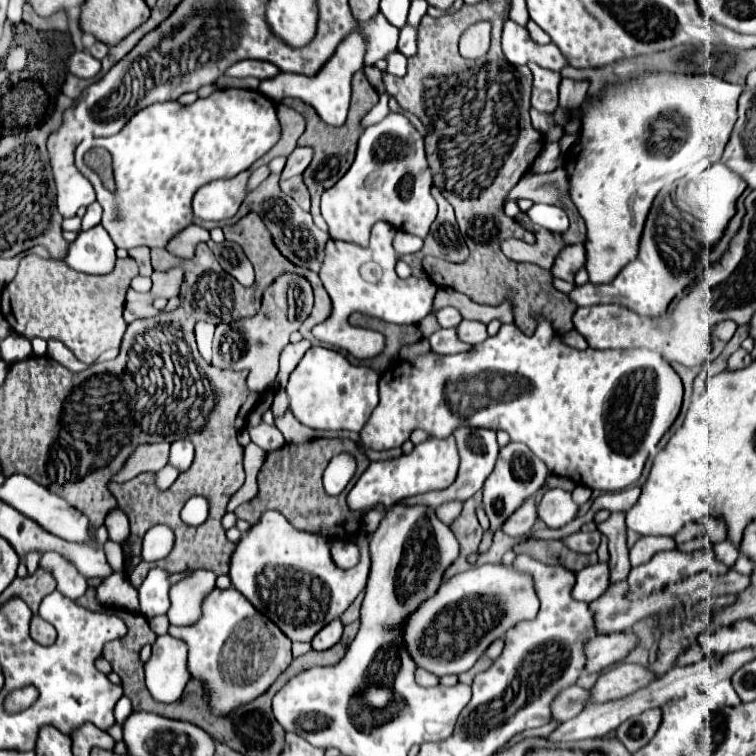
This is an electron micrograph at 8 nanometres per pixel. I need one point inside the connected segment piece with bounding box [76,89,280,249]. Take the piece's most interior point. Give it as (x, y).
(164, 153)

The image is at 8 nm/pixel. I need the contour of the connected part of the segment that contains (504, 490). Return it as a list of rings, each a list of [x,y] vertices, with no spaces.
[[[510,443],[506,447],[500,449],[500,457],[496,461],[496,469],[490,473],[488,481],[484,483],[484,511],[490,519],[490,529],[486,531],[486,537],[492,537],[496,533],[496,529],[500,529],[504,525],[504,521],[518,511],[526,499],[530,499],[544,483],[546,477],[550,475],[548,467],[526,447],[520,443]]]

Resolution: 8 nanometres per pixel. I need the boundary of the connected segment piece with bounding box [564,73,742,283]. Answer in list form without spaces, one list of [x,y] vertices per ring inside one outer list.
[[[646,73],[636,81],[616,85],[604,93],[600,105],[592,105],[584,113],[582,139],[564,155],[566,171],[572,177],[572,201],[586,221],[588,249],[586,271],[590,283],[610,283],[620,269],[638,255],[638,243],[646,215],[656,195],[672,185],[680,187],[696,181],[710,165],[720,163],[724,147],[730,141],[736,123],[736,101],[742,93],[740,85],[720,81],[714,75],[654,75]]]

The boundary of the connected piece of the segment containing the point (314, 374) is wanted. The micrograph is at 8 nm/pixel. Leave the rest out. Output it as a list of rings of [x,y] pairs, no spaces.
[[[312,347],[292,371],[286,393],[292,415],[306,427],[316,431],[354,431],[360,433],[368,423],[378,399],[380,377],[364,365],[352,365],[342,353]]]

